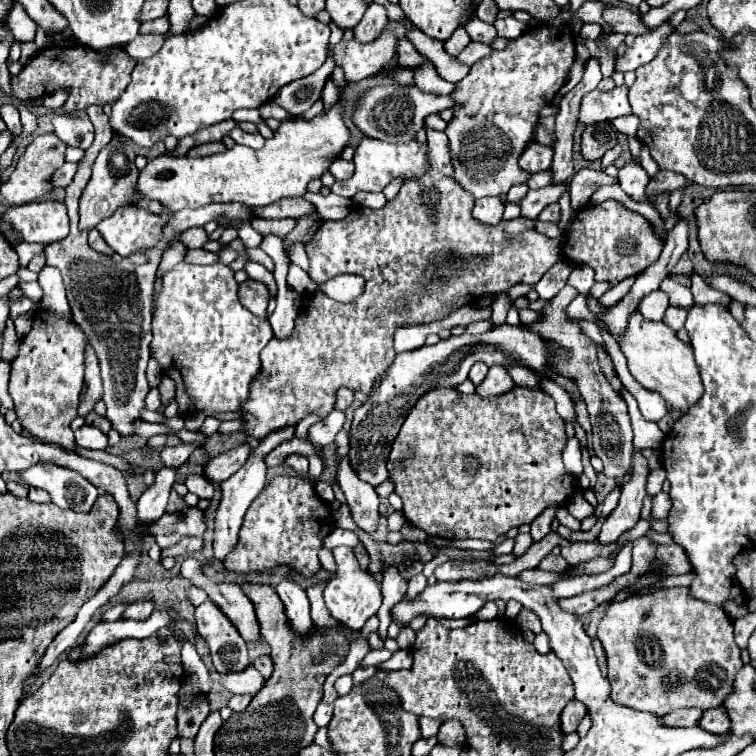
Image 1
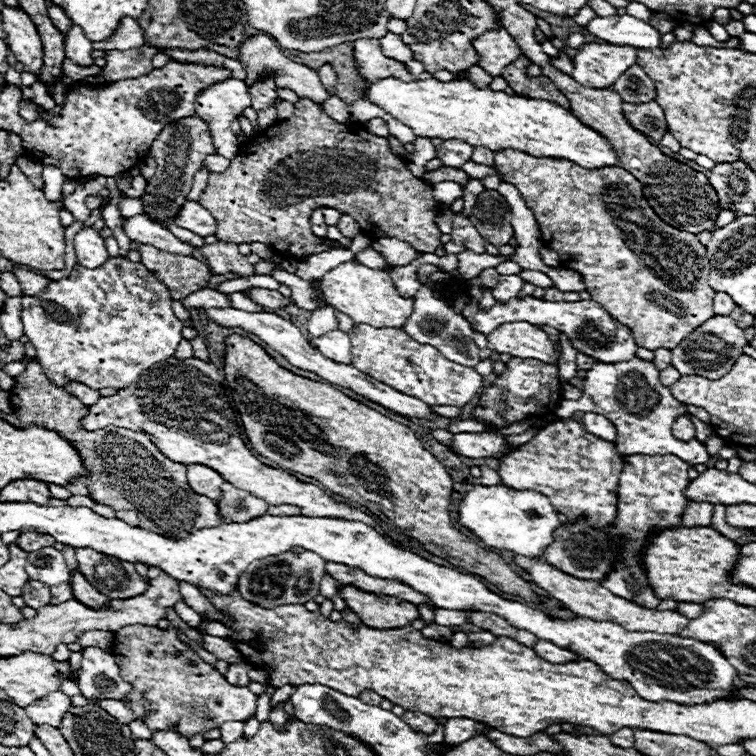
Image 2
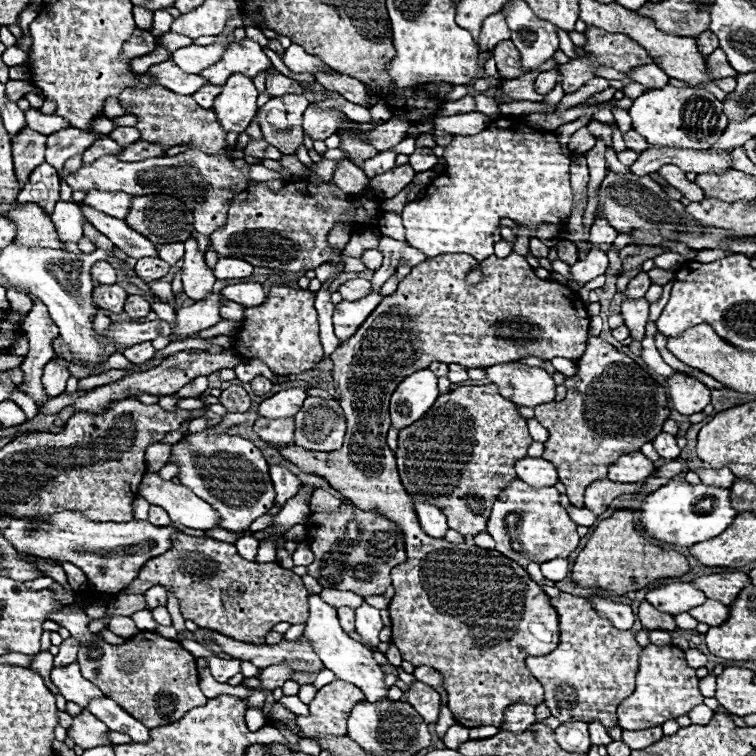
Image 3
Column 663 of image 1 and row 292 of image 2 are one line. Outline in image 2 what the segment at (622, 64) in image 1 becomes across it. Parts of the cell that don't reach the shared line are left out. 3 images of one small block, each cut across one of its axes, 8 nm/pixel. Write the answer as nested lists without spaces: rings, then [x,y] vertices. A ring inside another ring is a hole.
[[[14,268],[12,272],[18,274],[18,282],[20,282],[22,292],[24,292],[26,296],[38,296],[38,294],[46,292],[46,288],[48,288],[48,284],[50,284],[48,278],[44,278],[44,276],[40,276],[40,274],[34,274],[34,272],[28,272],[28,270],[18,270],[18,268]]]

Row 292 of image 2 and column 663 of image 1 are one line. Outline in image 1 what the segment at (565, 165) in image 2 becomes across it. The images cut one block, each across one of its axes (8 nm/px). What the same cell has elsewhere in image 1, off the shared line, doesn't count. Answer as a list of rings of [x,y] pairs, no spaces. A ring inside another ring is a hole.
[[[686,588],[656,590],[646,596],[628,596],[622,602],[614,602],[598,624],[598,640],[606,650],[614,702],[658,716],[690,706],[700,710],[718,708],[732,692],[734,676],[742,668],[740,648],[734,642],[732,622],[726,612],[718,606],[694,600]]]

